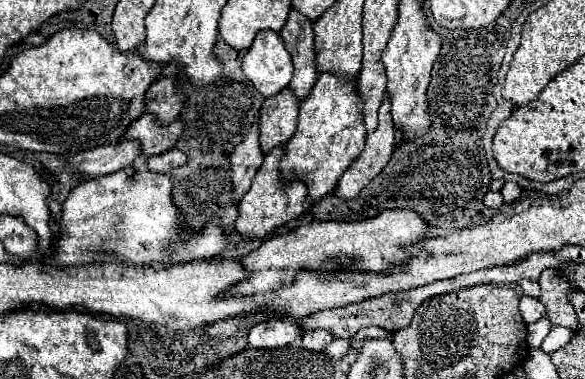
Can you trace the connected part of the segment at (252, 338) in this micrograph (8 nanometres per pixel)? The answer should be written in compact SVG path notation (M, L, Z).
M273 319L253 325L247 333L247 343L255 349L273 349L295 341L299 335L301 329L295 319Z

